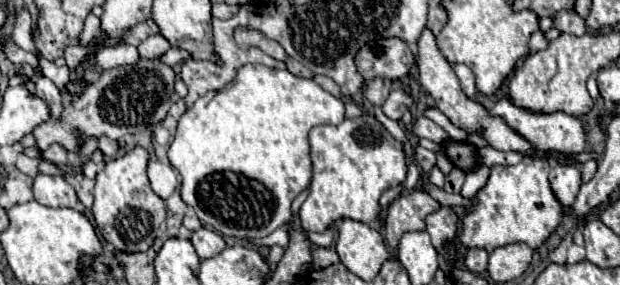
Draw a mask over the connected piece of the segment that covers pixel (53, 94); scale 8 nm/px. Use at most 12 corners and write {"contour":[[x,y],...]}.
{"contour":[[50,79],[36,81],[36,95],[52,107],[52,119],[60,119],[64,103]]}

